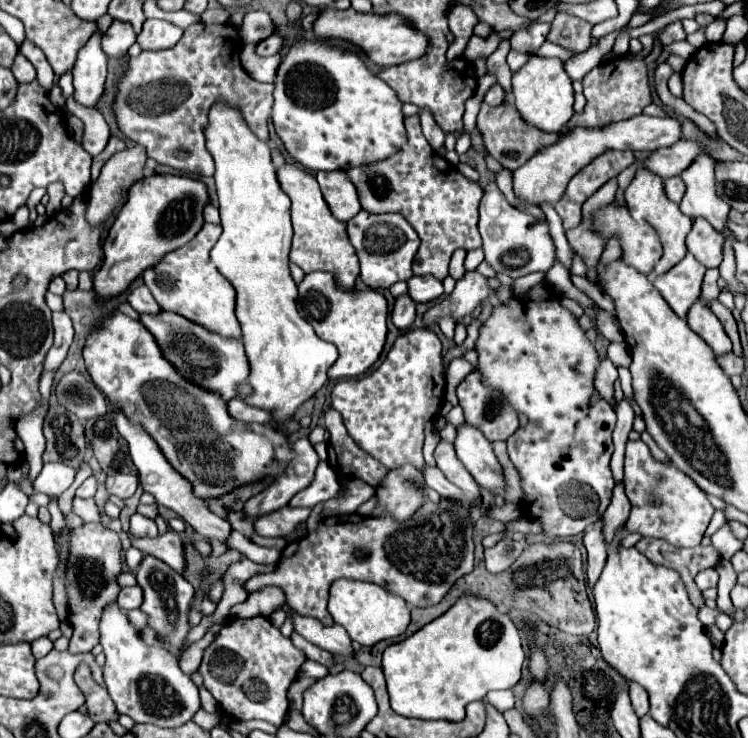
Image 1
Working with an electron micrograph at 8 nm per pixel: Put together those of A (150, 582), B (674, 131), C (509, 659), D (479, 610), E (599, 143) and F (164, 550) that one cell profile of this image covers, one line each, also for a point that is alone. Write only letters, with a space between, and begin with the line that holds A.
A
B E
C D
F

